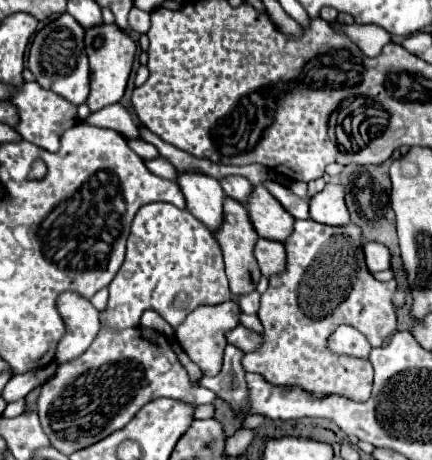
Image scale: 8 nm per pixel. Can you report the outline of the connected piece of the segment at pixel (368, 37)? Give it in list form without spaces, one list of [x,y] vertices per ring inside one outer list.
[[[333,21],[331,27],[339,33],[345,33],[353,43],[357,43],[363,49],[363,53],[367,57],[377,57],[381,53],[381,49],[391,41],[389,31],[385,31],[377,25],[359,25],[359,23],[341,25],[341,23]]]

